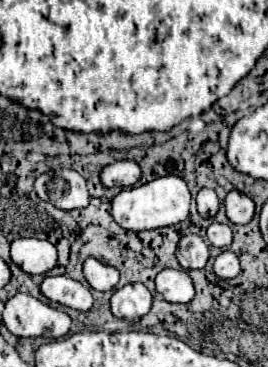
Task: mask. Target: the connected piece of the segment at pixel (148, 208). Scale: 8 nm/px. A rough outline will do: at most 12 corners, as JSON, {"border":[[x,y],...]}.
{"border":[[183,178],[123,188],[111,214],[125,230],[155,230],[189,216]]}

